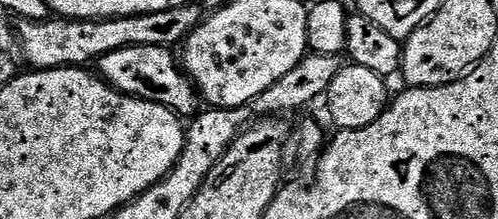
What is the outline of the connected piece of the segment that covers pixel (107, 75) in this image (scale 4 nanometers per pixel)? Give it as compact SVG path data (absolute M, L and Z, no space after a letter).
M133 46L113 50L99 57L97 67L100 73L98 72L98 75L124 96L135 96L139 100L160 104L171 109L176 116L187 118L196 111L197 89L191 83L190 76L181 67L176 53L174 56L171 52L174 51L170 47L162 48L161 46Z

